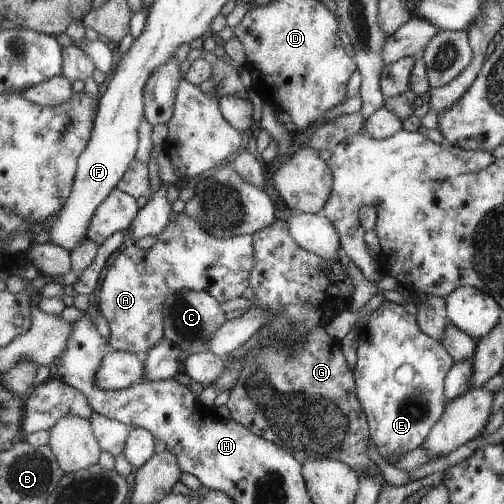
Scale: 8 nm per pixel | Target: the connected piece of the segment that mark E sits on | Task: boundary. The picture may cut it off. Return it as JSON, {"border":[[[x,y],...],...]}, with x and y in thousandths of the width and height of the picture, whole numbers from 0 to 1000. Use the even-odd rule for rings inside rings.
{"border":[[[760,593],[752,609],[730,623],[726,641],[712,659],[700,750],[706,788],[714,792],[714,804],[730,823],[734,873],[764,917],[778,923],[794,901],[831,887],[849,865],[851,851],[879,825],[881,806],[889,798],[881,782],[881,750],[897,726],[897,704],[871,675],[855,671],[833,653],[825,631],[810,623],[800,605]],[[800,722],[812,722],[819,734],[819,748],[812,758],[790,758],[780,744]]]}

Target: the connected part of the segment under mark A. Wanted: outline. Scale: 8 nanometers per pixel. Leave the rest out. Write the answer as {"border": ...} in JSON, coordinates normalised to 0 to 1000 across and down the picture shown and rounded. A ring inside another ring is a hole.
{"border":[[[353,423],[351,433],[335,438],[308,470],[308,484],[296,492],[282,494],[262,482],[242,494],[224,524],[216,528],[202,560],[196,615],[216,643],[216,685],[228,696],[284,704],[323,675],[327,631],[319,627],[319,603],[333,581],[407,577],[429,597],[442,599],[478,587],[482,575],[494,567],[494,540],[504,528],[498,466],[462,466],[431,474],[401,456],[391,435],[367,423]]]}

